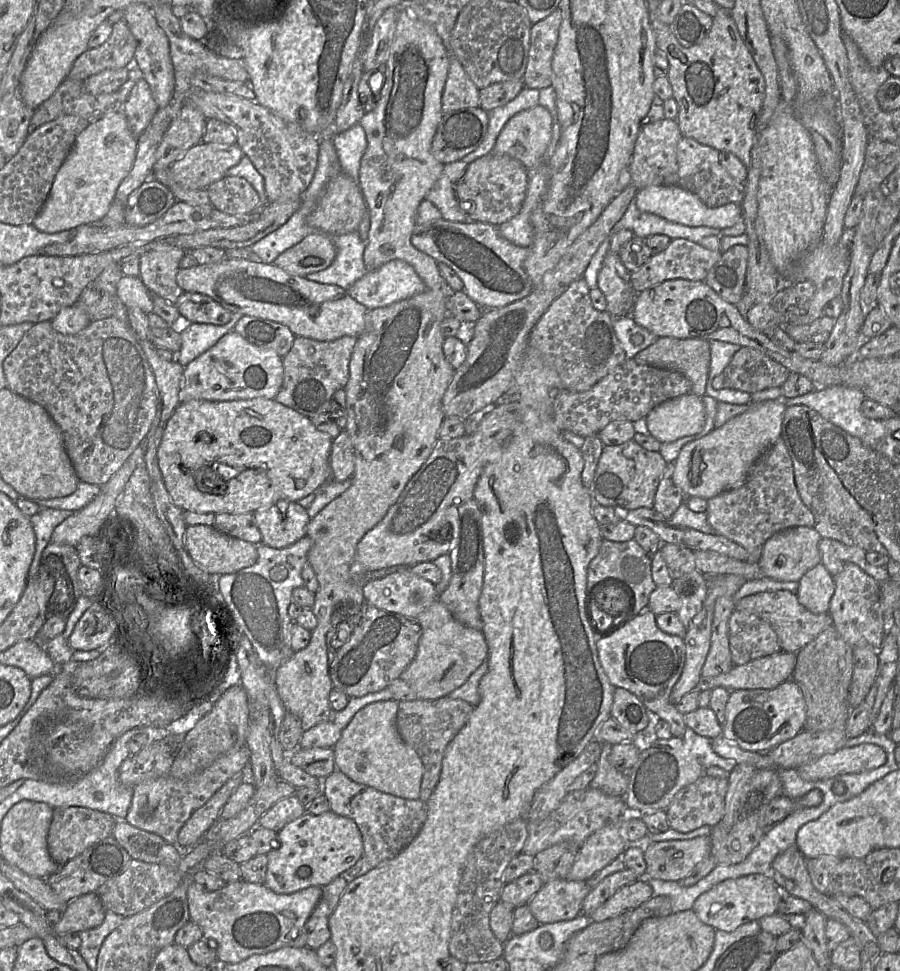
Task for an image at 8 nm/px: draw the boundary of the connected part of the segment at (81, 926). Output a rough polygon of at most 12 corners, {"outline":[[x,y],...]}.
{"outline":[[97,893],[67,903],[53,929],[58,936],[102,923]]}

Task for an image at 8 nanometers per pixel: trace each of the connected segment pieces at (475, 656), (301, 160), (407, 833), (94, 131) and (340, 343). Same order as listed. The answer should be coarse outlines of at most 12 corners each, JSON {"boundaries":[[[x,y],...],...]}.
{"boundaries":[[[438,600],[418,615],[399,679],[417,699],[460,687],[488,656],[482,631]],[[192,87],[186,100],[233,126],[270,203],[311,184],[320,139],[256,100]],[[321,781],[330,811],[351,818],[372,868],[394,858],[427,818],[420,799]],[[123,110],[77,136],[32,224],[100,221],[134,164]],[[295,336],[275,400],[328,414],[357,337]]]}

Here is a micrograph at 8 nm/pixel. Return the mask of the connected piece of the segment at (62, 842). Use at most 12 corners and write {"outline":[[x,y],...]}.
{"outline":[[80,806],[53,809],[51,858],[63,865],[112,836],[117,819]]}

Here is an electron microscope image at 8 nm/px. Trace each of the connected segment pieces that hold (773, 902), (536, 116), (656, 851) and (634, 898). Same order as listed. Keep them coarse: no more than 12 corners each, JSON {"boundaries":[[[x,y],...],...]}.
{"boundaries":[[[771,875],[715,885],[692,910],[715,930],[733,932],[778,913]],[[538,104],[511,117],[493,153],[530,171],[552,136]],[[709,836],[643,847],[646,875],[680,881],[711,854]],[[643,878],[620,888],[589,918],[601,922],[653,896]]]}

